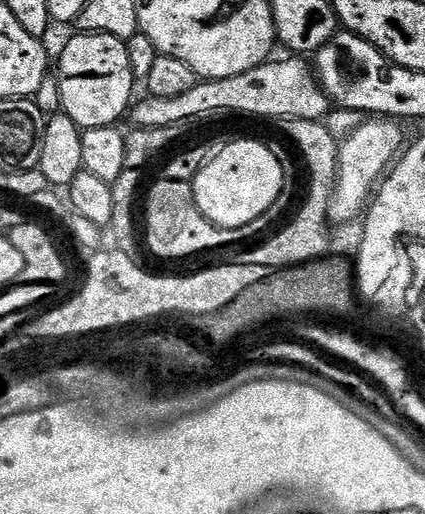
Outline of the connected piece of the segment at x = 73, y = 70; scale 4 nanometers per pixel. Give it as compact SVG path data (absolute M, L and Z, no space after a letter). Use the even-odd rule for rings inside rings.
M78 32L76 36L66 43L61 62L55 65L55 76L63 95L62 110L83 131L117 125L120 117L130 112L134 100L135 78L131 59L127 59L127 44L106 33Z

